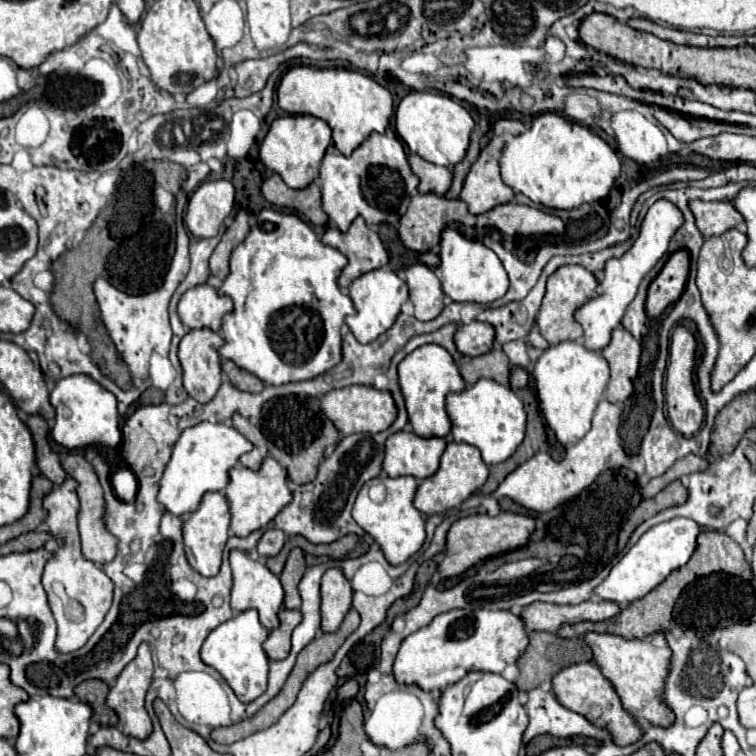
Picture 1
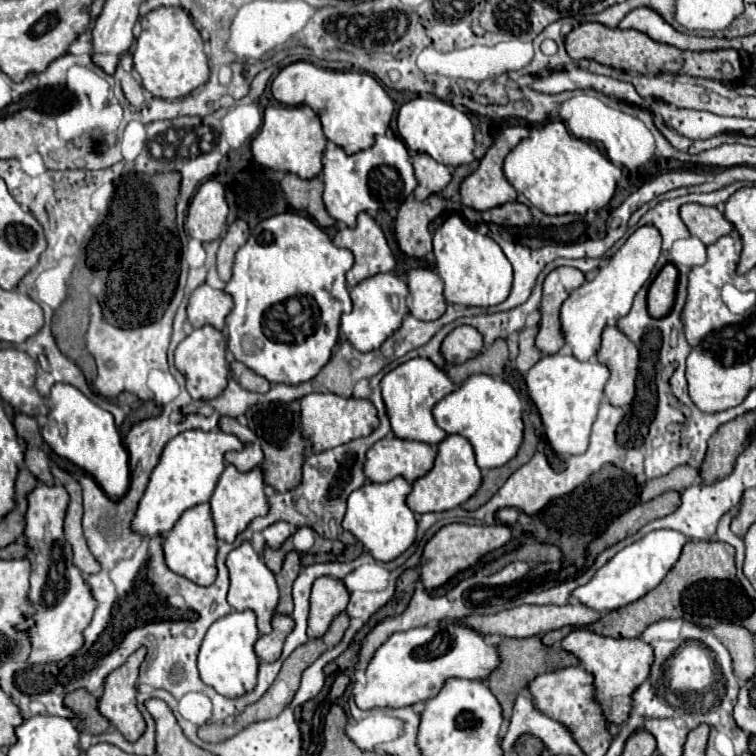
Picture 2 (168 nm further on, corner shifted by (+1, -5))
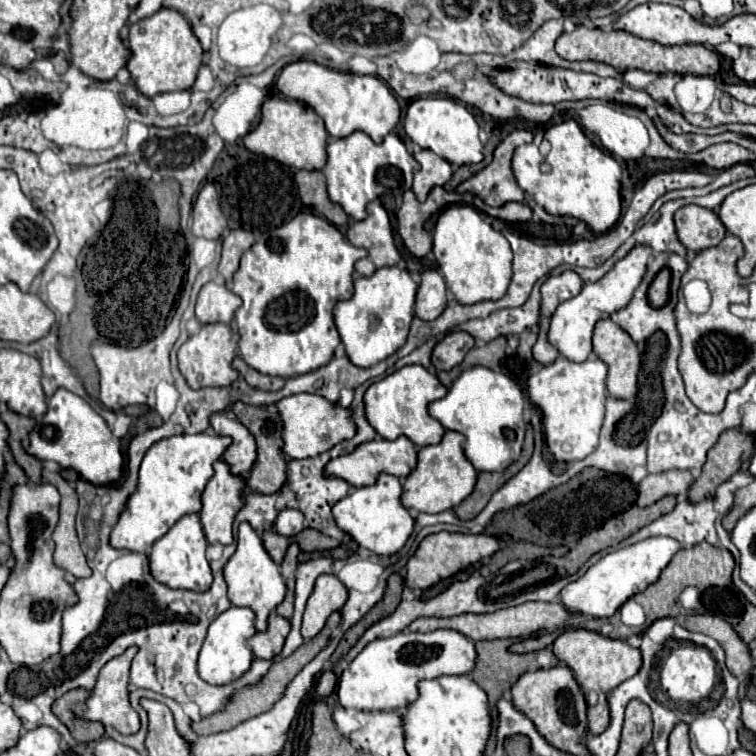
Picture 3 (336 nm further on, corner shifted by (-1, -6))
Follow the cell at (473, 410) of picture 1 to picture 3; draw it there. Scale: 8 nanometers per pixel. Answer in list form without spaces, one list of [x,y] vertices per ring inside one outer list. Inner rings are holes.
[[[486,367],[466,369],[448,389],[448,395],[428,407],[428,413],[438,419],[444,429],[458,431],[466,437],[464,451],[476,471],[504,471],[520,457],[526,431],[522,411],[522,389],[510,377]]]

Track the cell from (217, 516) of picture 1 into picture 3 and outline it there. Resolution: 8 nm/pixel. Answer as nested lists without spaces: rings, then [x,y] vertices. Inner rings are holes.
[[[198,513],[184,515],[164,537],[160,537],[150,551],[150,571],[156,581],[172,587],[172,589],[192,589],[192,591],[208,591],[212,583],[210,563],[206,559],[206,535],[202,535],[202,523]]]

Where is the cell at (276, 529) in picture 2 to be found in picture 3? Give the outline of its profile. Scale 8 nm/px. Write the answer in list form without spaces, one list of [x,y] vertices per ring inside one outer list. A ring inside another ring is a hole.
[[[284,509],[274,521],[274,531],[284,537],[294,537],[304,529],[304,515],[296,509]]]

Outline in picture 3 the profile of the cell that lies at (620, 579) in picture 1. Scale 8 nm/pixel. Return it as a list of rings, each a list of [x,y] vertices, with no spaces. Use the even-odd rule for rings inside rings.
[[[648,537],[640,543],[634,543],[630,547],[612,551],[604,555],[596,565],[592,565],[578,581],[566,585],[560,591],[562,603],[568,607],[570,613],[580,615],[592,615],[592,617],[612,617],[624,601],[634,597],[636,593],[642,593],[648,585],[658,581],[658,575],[662,569],[670,563],[674,553],[680,549],[680,543],[670,537]]]

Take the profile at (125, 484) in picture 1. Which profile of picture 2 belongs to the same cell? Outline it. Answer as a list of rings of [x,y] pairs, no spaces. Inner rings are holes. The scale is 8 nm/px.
[[[54,384],[46,402],[50,412],[48,424],[42,428],[44,442],[52,448],[52,452],[86,470],[110,498],[122,498],[124,490],[128,490],[130,468],[128,452],[116,430],[112,414],[102,410],[98,404],[80,394],[80,390],[68,384]]]

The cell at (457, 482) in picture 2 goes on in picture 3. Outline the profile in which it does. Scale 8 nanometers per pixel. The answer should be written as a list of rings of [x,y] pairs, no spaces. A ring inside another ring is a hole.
[[[446,431],[440,443],[422,447],[418,451],[418,465],[404,481],[402,505],[418,513],[440,513],[446,509],[454,509],[472,493],[476,479],[478,471],[462,451],[462,435],[458,435],[456,431]]]

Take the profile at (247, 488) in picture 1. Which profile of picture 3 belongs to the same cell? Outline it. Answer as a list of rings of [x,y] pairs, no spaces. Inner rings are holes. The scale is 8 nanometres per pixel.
[[[226,461],[214,463],[214,477],[208,481],[206,491],[202,495],[202,527],[210,545],[222,543],[230,545],[232,537],[232,521],[244,503],[246,479],[240,475],[232,475]]]

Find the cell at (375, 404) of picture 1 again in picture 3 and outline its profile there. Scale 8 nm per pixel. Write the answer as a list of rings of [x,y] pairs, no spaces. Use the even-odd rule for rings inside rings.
[[[310,393],[290,395],[282,401],[278,401],[276,407],[284,419],[284,431],[282,431],[284,453],[290,459],[314,457],[314,455],[328,451],[330,447],[334,447],[346,439],[352,439],[356,435],[350,407],[346,409],[336,403],[330,403],[328,399],[322,399],[320,395],[310,395]]]

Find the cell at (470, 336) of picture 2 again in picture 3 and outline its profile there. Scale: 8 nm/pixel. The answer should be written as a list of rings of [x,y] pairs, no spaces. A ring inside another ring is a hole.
[[[452,331],[448,333],[432,351],[432,365],[436,369],[450,371],[452,367],[460,365],[464,355],[474,347],[474,337],[466,331]]]

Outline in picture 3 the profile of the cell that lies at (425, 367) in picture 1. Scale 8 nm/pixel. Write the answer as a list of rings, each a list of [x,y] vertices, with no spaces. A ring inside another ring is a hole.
[[[406,365],[368,387],[364,395],[366,417],[370,425],[378,431],[378,435],[382,435],[388,441],[394,441],[400,435],[406,435],[418,447],[434,445],[434,443],[440,443],[446,431],[434,417],[428,415],[428,405],[434,399],[442,399],[446,391],[448,389],[438,381],[438,377],[432,375],[428,369],[424,369],[422,365]]]

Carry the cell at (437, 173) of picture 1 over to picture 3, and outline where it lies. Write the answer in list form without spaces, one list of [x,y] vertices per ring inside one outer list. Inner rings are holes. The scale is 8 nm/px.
[[[414,147],[414,159],[420,163],[420,169],[414,173],[412,191],[418,201],[426,201],[432,187],[444,185],[450,181],[452,169],[450,169],[450,163],[446,163],[446,159],[420,147]]]

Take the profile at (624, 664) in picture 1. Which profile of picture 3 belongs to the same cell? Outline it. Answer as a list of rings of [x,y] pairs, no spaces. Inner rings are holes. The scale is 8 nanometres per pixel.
[[[568,629],[554,641],[554,655],[564,661],[576,675],[576,681],[580,683],[582,691],[596,693],[598,701],[588,705],[588,729],[590,733],[598,735],[606,731],[610,725],[610,711],[608,711],[608,693],[618,687],[618,683],[624,683],[626,679],[634,677],[642,667],[642,653],[640,649],[630,647],[626,641],[620,639],[608,639],[600,633],[586,631],[586,629]]]

